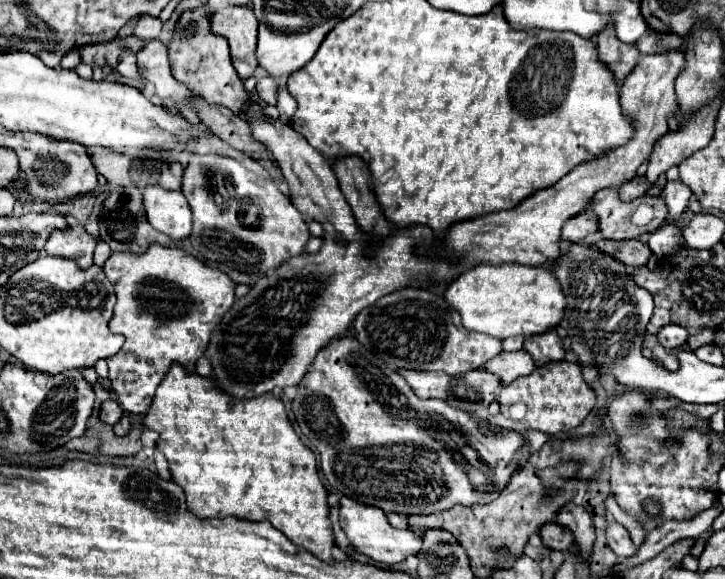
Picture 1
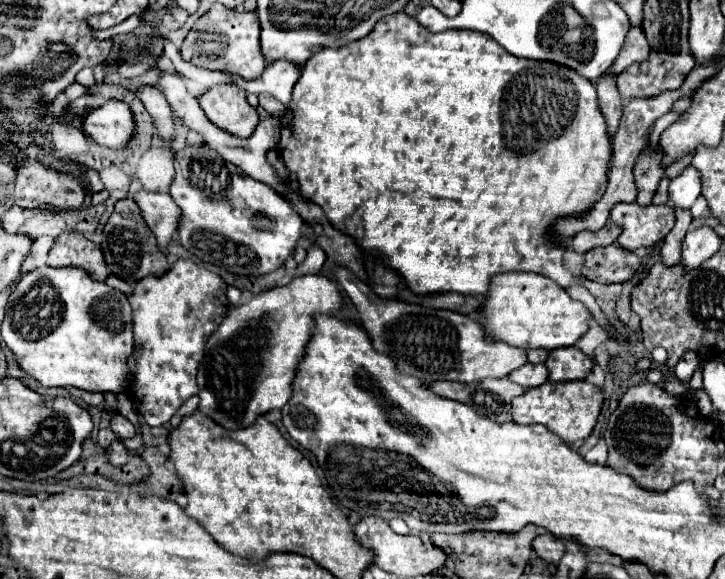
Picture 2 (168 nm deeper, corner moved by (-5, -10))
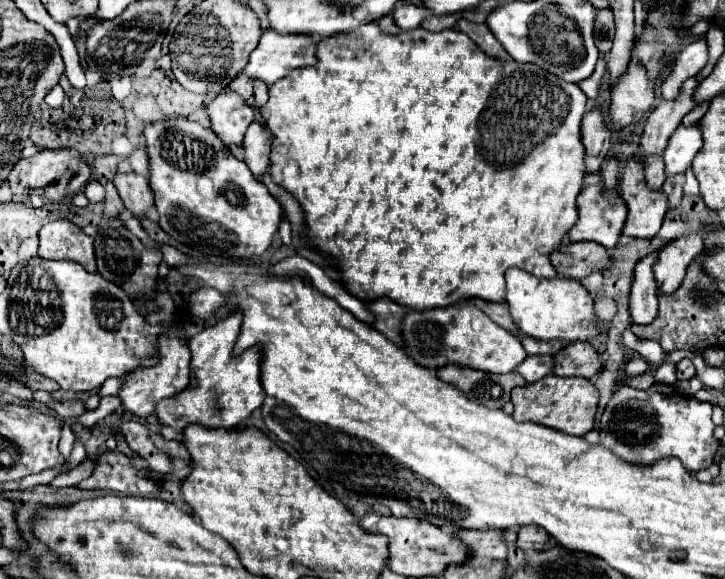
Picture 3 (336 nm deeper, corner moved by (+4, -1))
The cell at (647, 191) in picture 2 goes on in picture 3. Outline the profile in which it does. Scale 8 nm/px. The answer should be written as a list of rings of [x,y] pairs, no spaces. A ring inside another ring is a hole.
[[[695,77],[687,79],[681,87],[681,95],[677,95],[673,101],[659,101],[653,111],[649,113],[649,119],[645,123],[645,131],[641,135],[641,157],[647,155],[663,155],[667,147],[669,135],[679,127],[681,119],[693,109],[693,93],[697,89],[699,81]]]

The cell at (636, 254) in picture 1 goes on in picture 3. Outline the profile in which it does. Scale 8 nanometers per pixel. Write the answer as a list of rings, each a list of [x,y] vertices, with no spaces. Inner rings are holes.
[[[579,241],[579,243],[567,243],[551,251],[549,261],[555,267],[555,271],[563,277],[583,279],[593,271],[603,271],[607,265],[607,253],[599,243],[591,241]]]

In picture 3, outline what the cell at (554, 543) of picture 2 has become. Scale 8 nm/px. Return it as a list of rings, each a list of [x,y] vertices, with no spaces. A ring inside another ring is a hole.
[[[535,525],[519,527],[519,533],[517,533],[517,547],[519,549],[541,551],[547,547],[547,541],[549,541],[549,535],[541,527],[535,527]]]

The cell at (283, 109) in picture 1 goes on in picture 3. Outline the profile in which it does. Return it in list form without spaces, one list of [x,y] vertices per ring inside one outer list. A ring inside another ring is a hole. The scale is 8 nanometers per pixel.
[[[265,29],[243,73],[273,85],[299,65],[317,63],[317,39],[311,35],[279,35]]]

